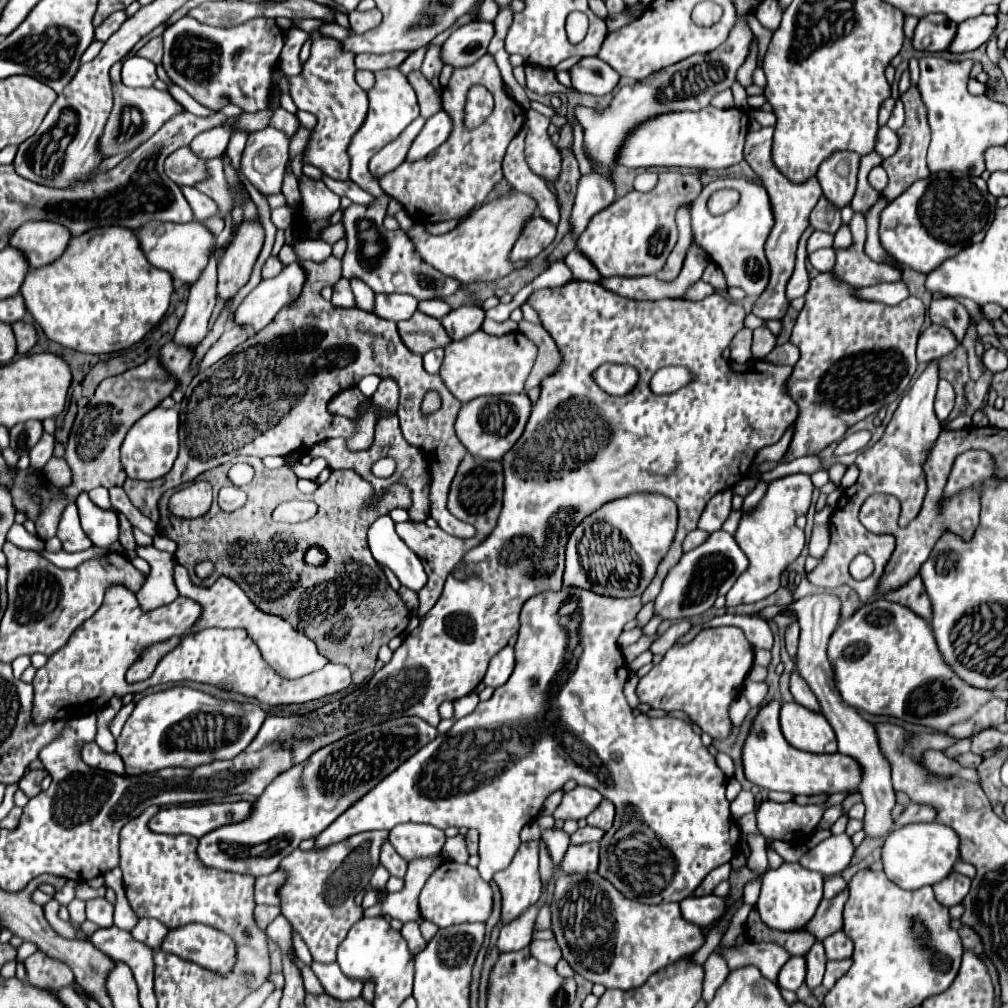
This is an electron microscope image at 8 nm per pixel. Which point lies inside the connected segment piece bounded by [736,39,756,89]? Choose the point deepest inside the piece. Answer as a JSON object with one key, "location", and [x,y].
{"location":[745,73]}

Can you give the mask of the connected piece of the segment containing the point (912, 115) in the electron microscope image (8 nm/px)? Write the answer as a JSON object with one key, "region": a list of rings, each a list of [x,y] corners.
{"region":[[[914,85],[900,99],[902,99],[904,109],[906,109],[906,121],[896,131],[896,135],[900,139],[900,147],[898,147],[898,151],[894,155],[890,155],[890,157],[886,157],[882,161],[882,167],[888,173],[888,185],[882,191],[882,195],[888,201],[892,201],[898,195],[902,195],[914,181],[926,179],[930,175],[930,171],[926,167],[926,151],[928,151],[928,143],[930,143],[930,129],[928,129],[928,123],[926,123],[926,107],[924,107],[924,103],[920,99],[920,93],[918,93],[918,89]]]}

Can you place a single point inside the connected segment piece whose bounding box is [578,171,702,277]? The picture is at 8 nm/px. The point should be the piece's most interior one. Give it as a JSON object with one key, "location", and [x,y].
{"location":[634,236]}

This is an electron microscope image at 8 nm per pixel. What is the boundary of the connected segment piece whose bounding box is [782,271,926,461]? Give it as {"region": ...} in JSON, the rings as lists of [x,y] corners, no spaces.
{"region":[[[830,271],[810,281],[806,305],[790,337],[800,349],[800,361],[787,382],[787,393],[800,407],[800,415],[782,461],[820,453],[848,427],[900,399],[918,367],[916,339],[924,323],[924,303],[908,297],[900,305],[878,305],[854,297],[854,291],[856,287],[838,281]]]}

